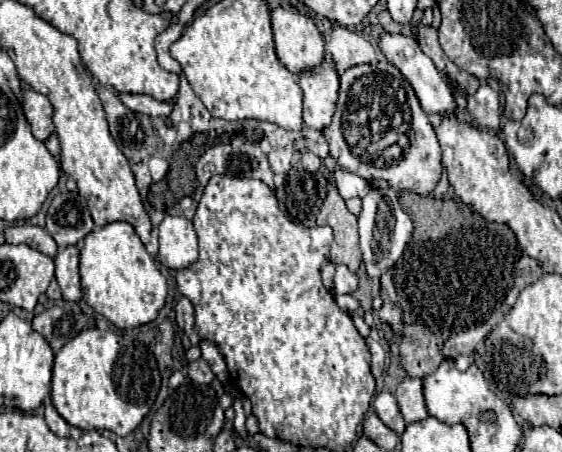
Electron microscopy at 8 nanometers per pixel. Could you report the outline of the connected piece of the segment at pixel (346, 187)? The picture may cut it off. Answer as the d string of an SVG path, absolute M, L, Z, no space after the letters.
M327 156L327 158L323 160L323 164L325 164L325 168L331 172L331 176L333 176L333 180L335 180L335 186L337 186L339 194L341 194L345 200L347 200L347 198L353 198L353 196L363 198L363 196L371 190L369 182L365 182L361 176L349 174L349 170L341 170L341 166L337 166L337 162L333 162L333 156Z

